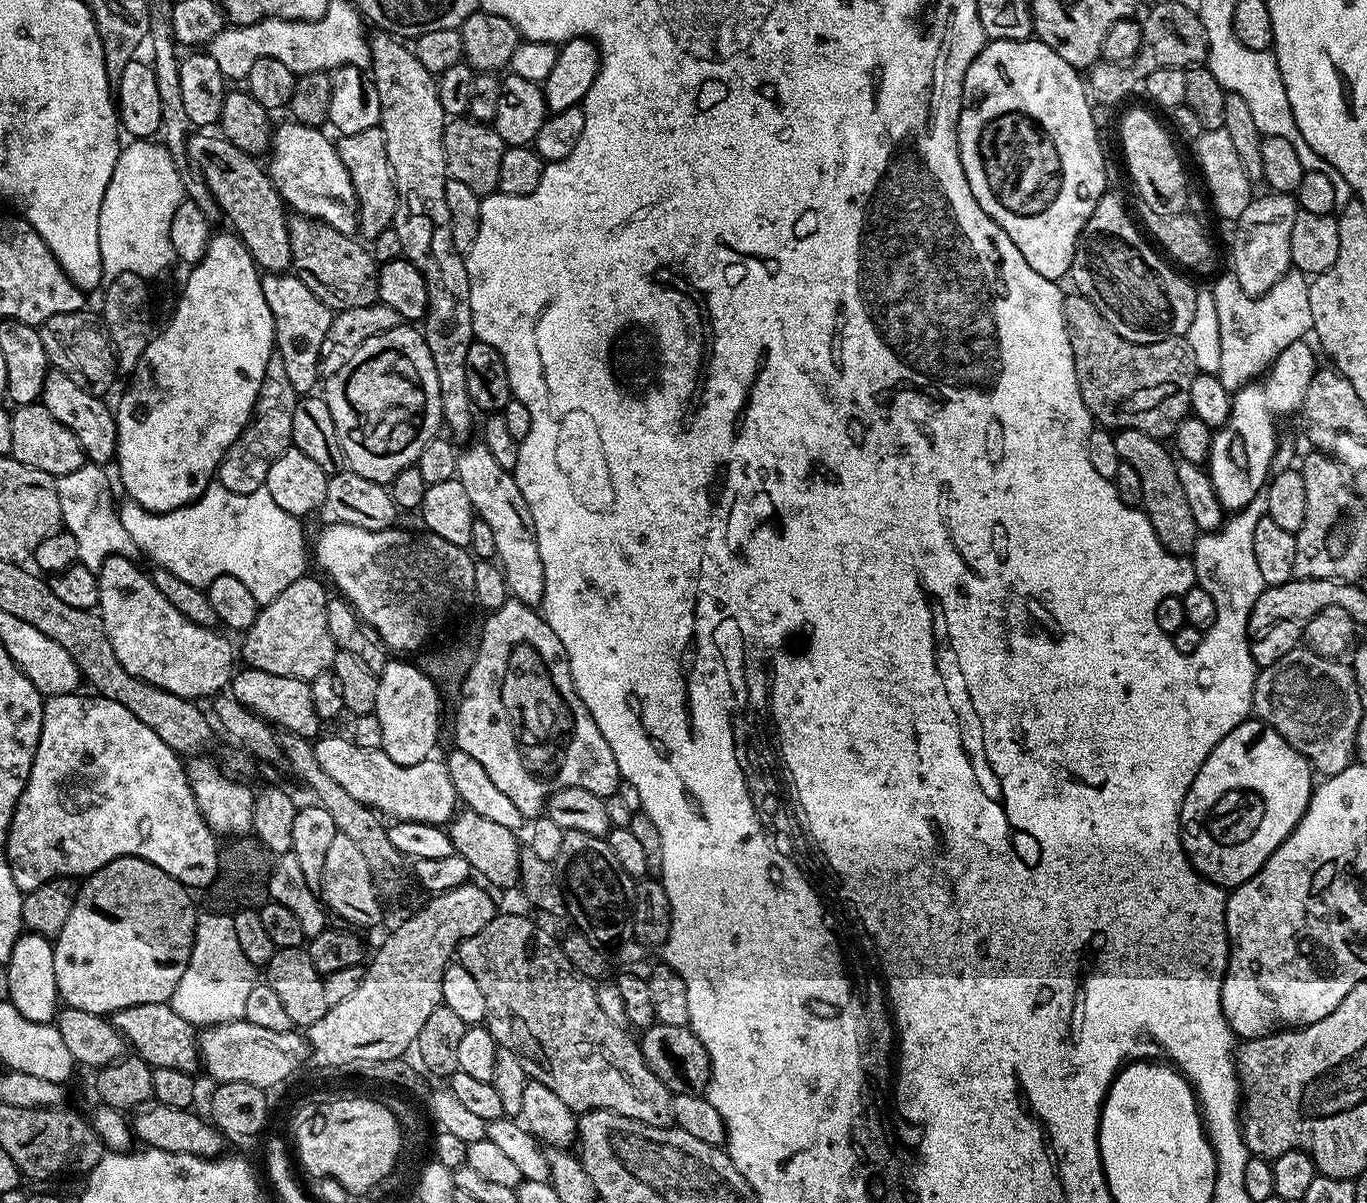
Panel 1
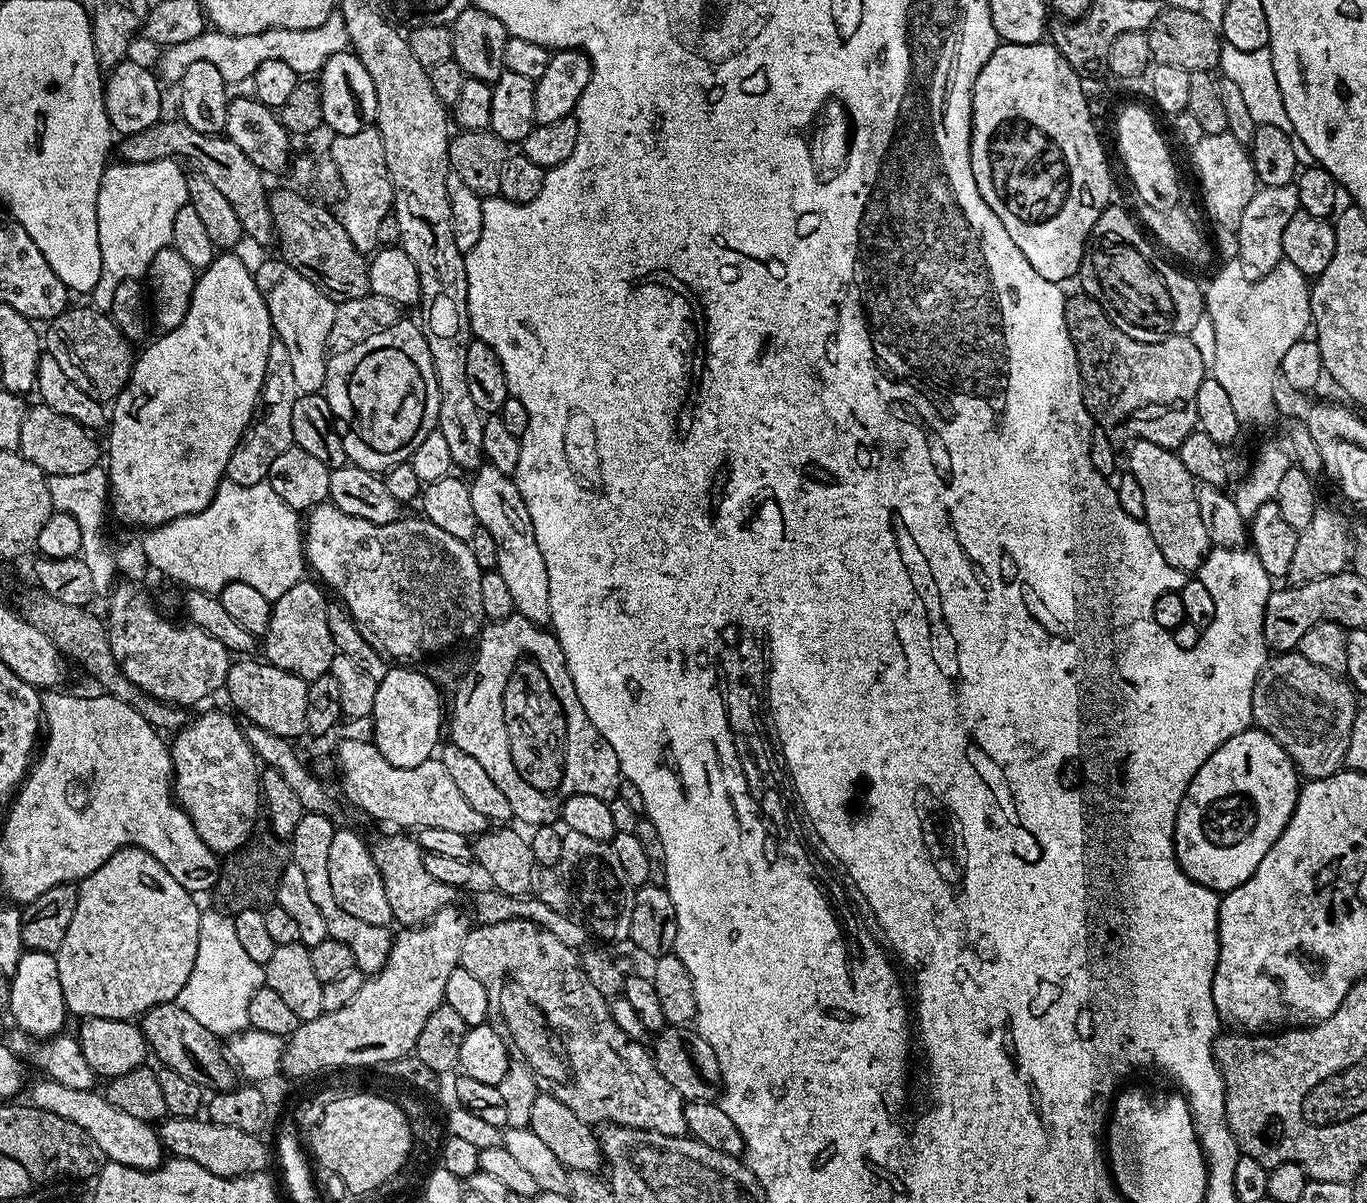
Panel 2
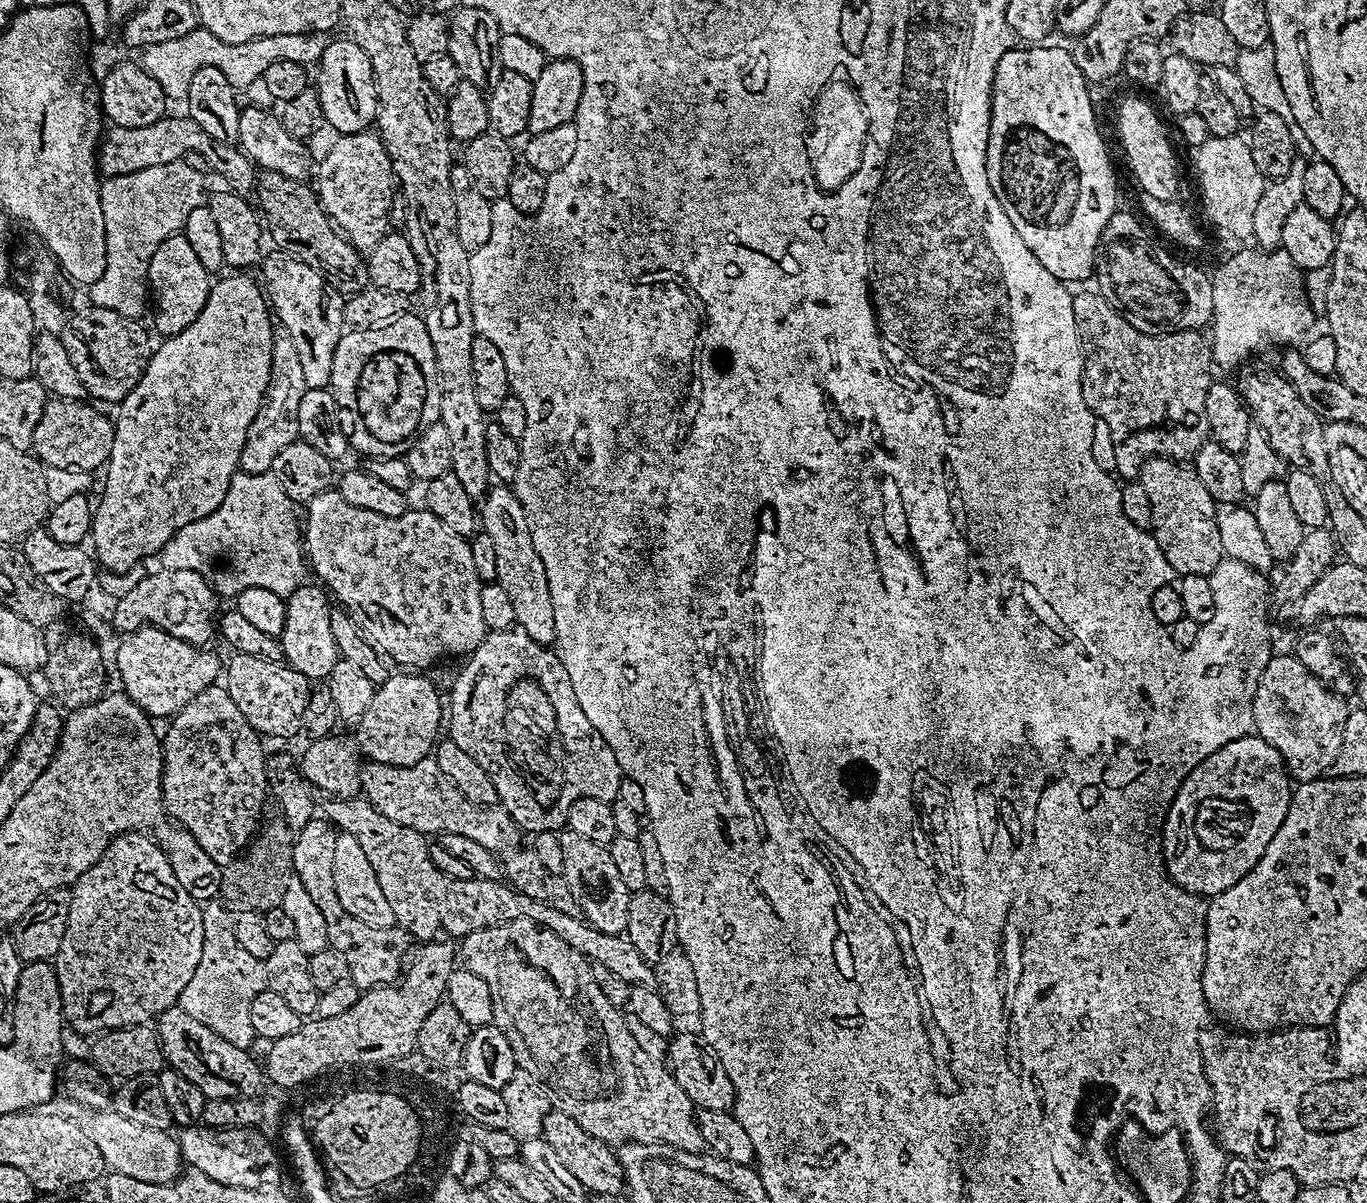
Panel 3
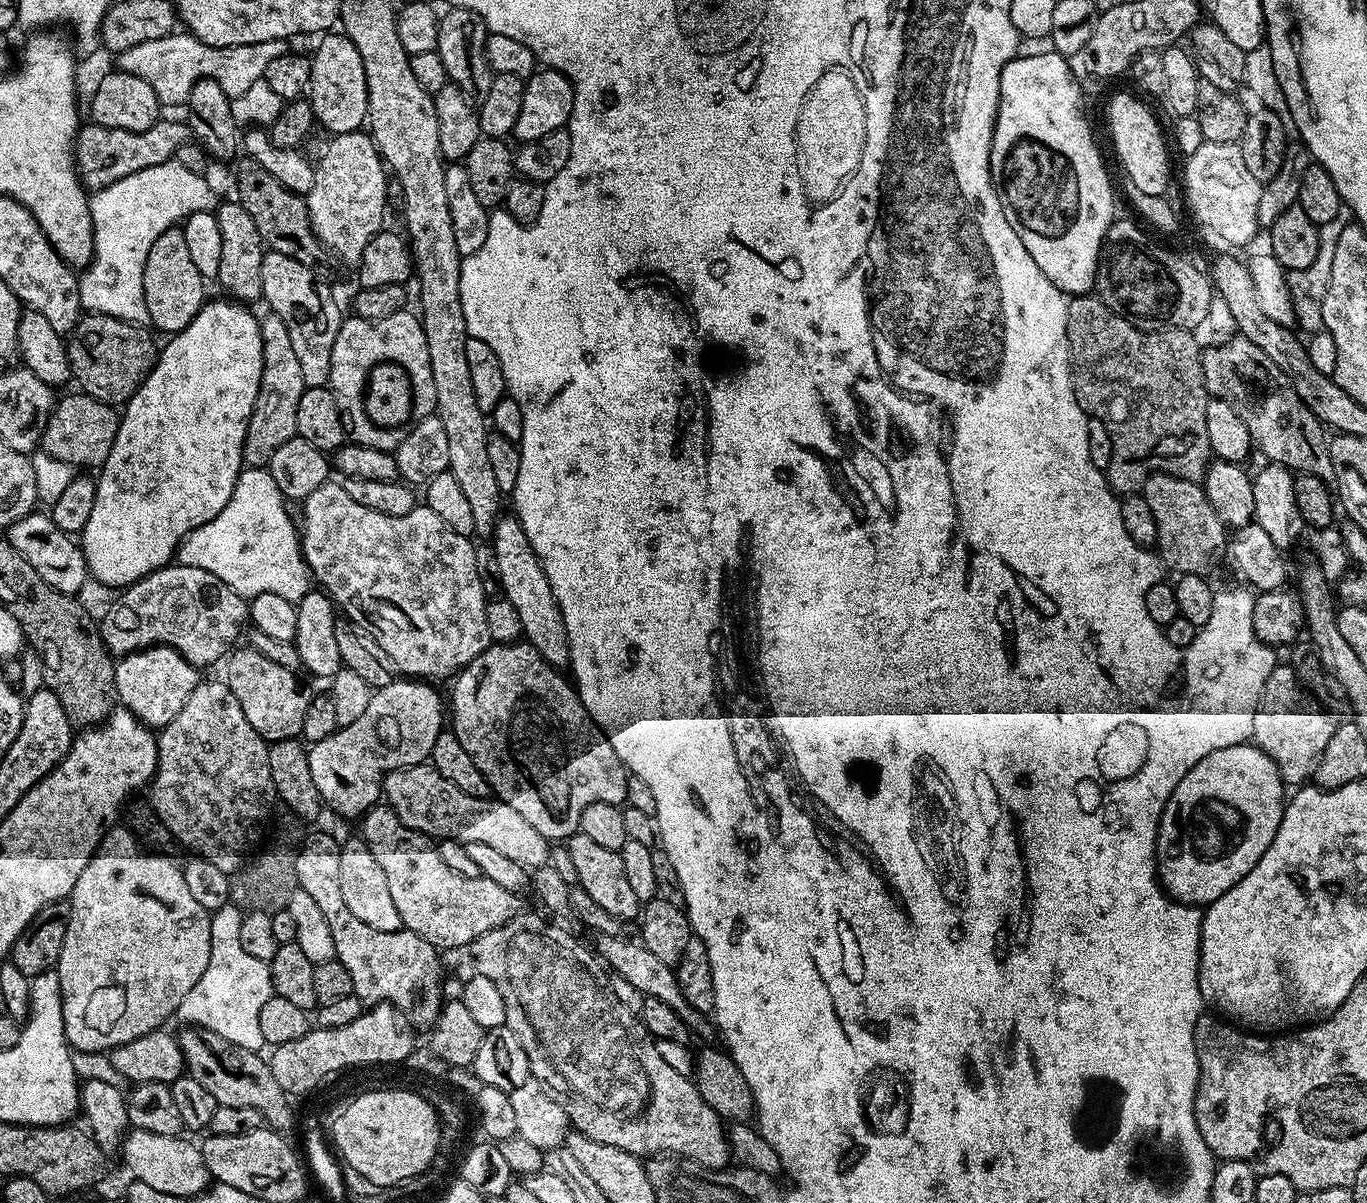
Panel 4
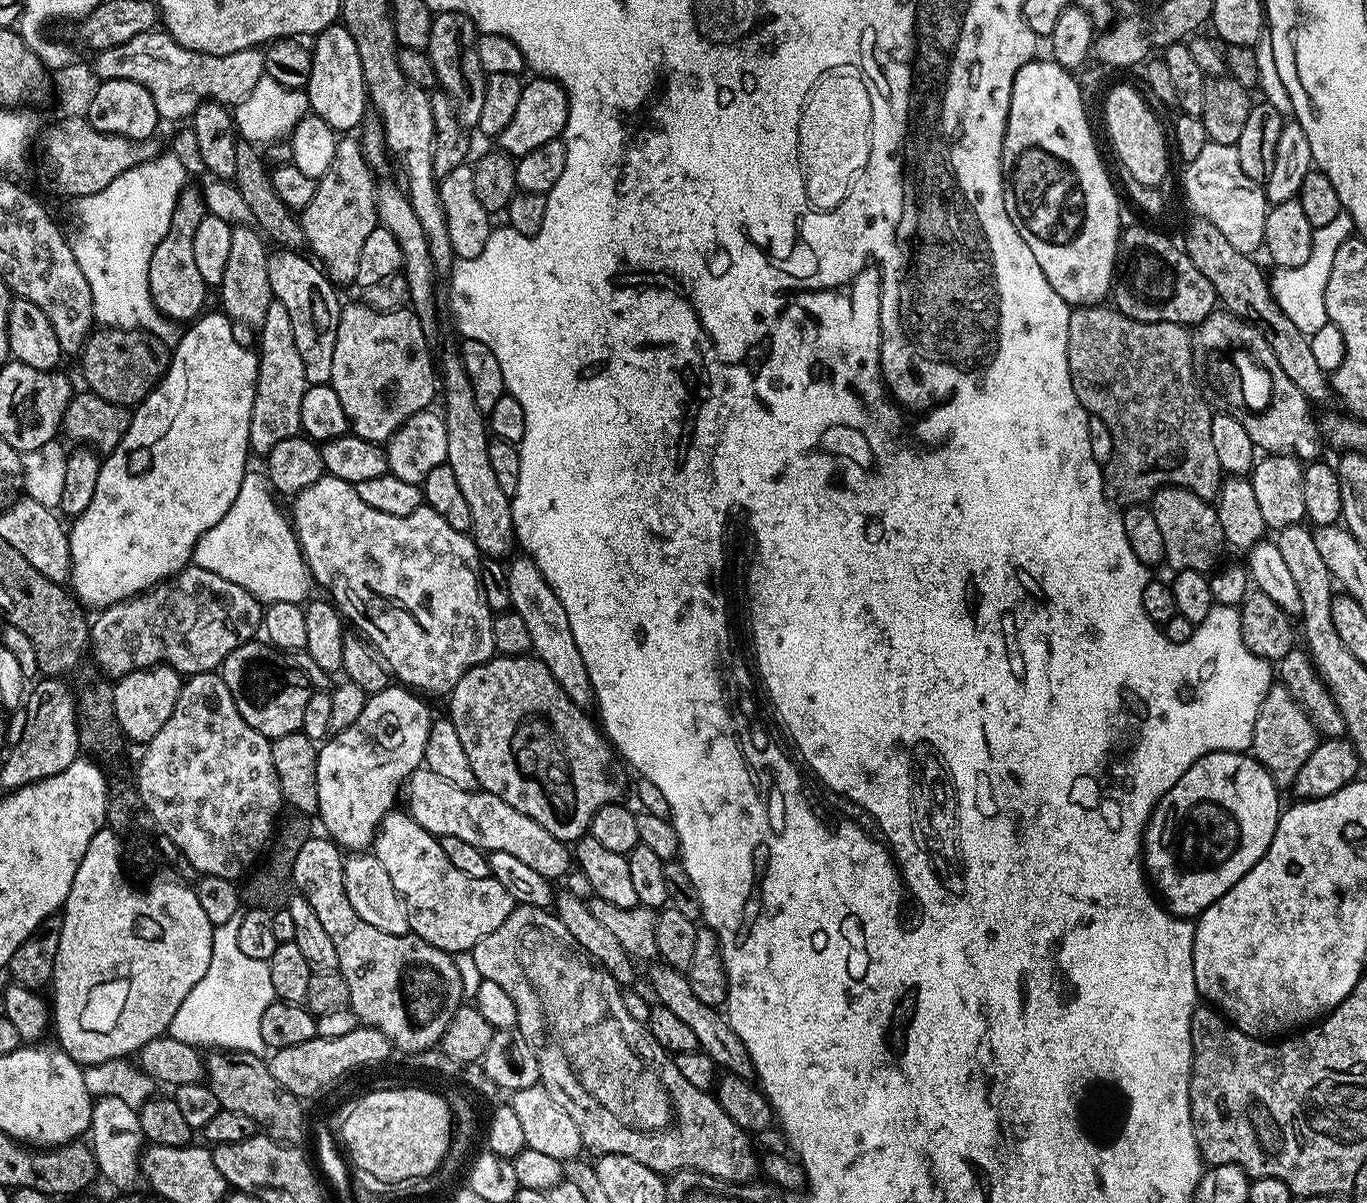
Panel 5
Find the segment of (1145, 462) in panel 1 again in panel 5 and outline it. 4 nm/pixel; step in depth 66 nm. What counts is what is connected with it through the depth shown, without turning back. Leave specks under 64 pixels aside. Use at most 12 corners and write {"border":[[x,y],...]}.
{"border":[[1189,488],[1150,507],[1167,567],[1208,574],[1226,548],[1215,507]]}

